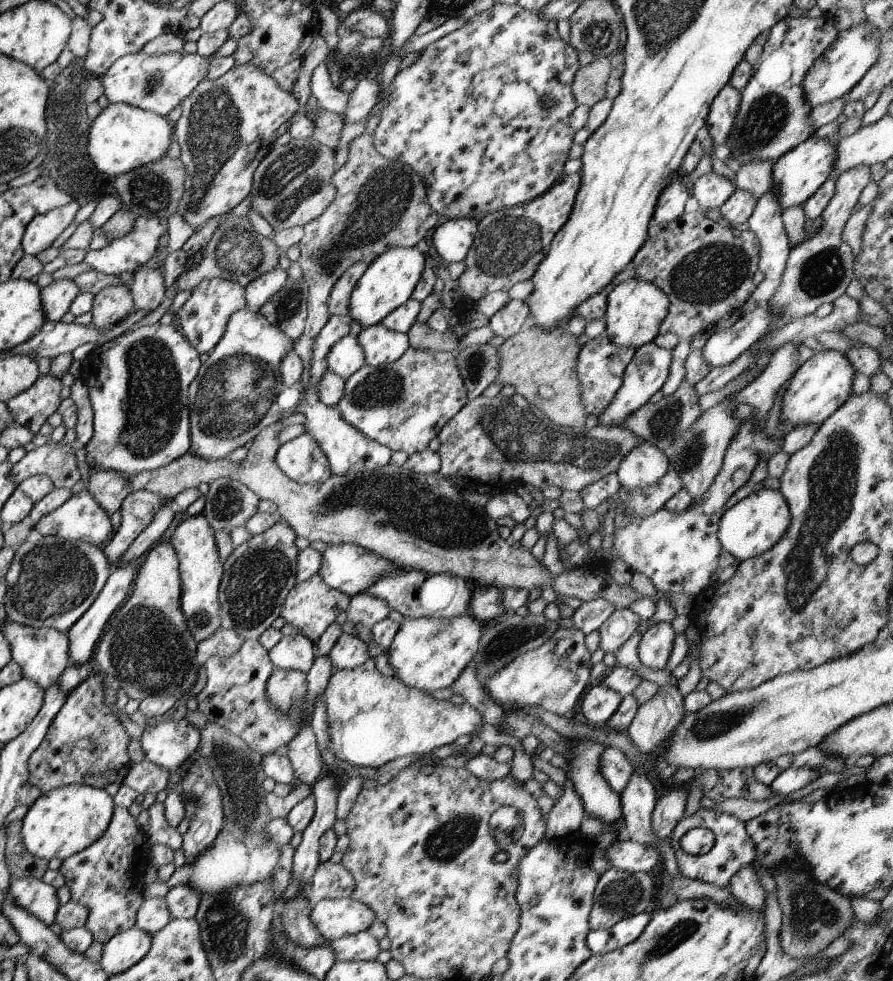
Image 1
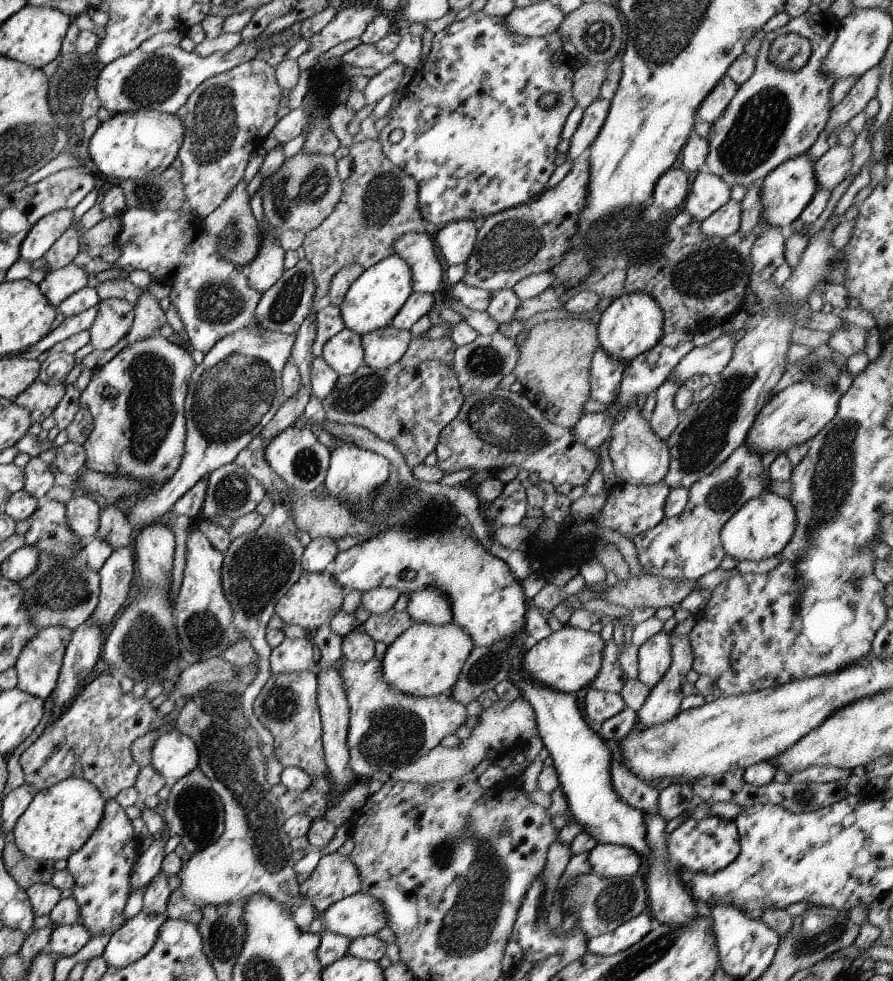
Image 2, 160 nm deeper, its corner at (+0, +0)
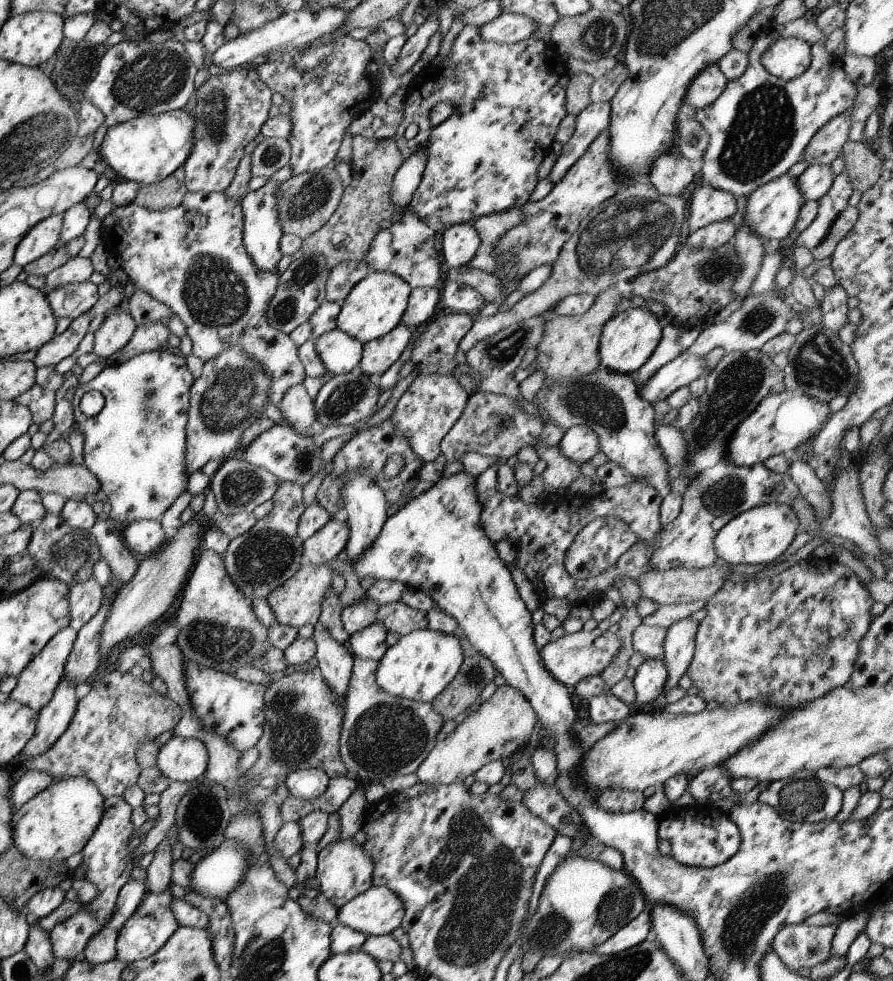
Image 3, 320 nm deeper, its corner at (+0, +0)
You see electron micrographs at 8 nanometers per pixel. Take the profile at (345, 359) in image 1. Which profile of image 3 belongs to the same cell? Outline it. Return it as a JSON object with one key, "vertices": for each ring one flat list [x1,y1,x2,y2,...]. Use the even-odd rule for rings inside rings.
{"vertices":[[335,328,320,334,314,342,314,347,319,360,323,363,326,372,329,372,329,374,335,376,347,374,351,370,357,371,357,366,362,357,362,344,357,339,345,334,342,330]]}

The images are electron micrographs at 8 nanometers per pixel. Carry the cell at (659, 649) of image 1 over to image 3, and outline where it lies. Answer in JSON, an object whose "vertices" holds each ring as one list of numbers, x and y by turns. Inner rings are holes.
{"vertices":[[648,658,636,668,632,678,635,709,653,707,663,694,666,676,664,663,657,659]]}

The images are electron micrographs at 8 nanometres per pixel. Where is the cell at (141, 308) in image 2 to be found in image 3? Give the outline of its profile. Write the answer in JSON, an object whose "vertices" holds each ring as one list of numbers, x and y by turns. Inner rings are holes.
{"vertices":[[151,323,136,327,121,350,114,352,107,363,109,365,124,363,135,355,150,353,151,351,167,350,167,336,169,329,163,323]]}

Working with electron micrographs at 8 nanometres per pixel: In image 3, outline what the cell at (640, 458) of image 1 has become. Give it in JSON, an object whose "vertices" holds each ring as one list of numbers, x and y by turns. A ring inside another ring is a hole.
{"vertices":[[599,366,582,377,563,377,541,385,529,403,542,417,566,431,569,427,589,427,597,437,599,451,631,476,653,487,661,498,670,493,667,465,654,439,653,407,637,394,633,376,607,371]]}

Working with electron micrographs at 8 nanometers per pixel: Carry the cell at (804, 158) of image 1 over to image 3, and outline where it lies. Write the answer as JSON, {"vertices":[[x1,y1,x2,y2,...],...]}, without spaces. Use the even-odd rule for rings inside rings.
{"vertices":[[785,174,758,186,747,196,742,220,750,230,761,240,783,240,795,224,800,206,805,202,799,192,796,178,789,178]]}

